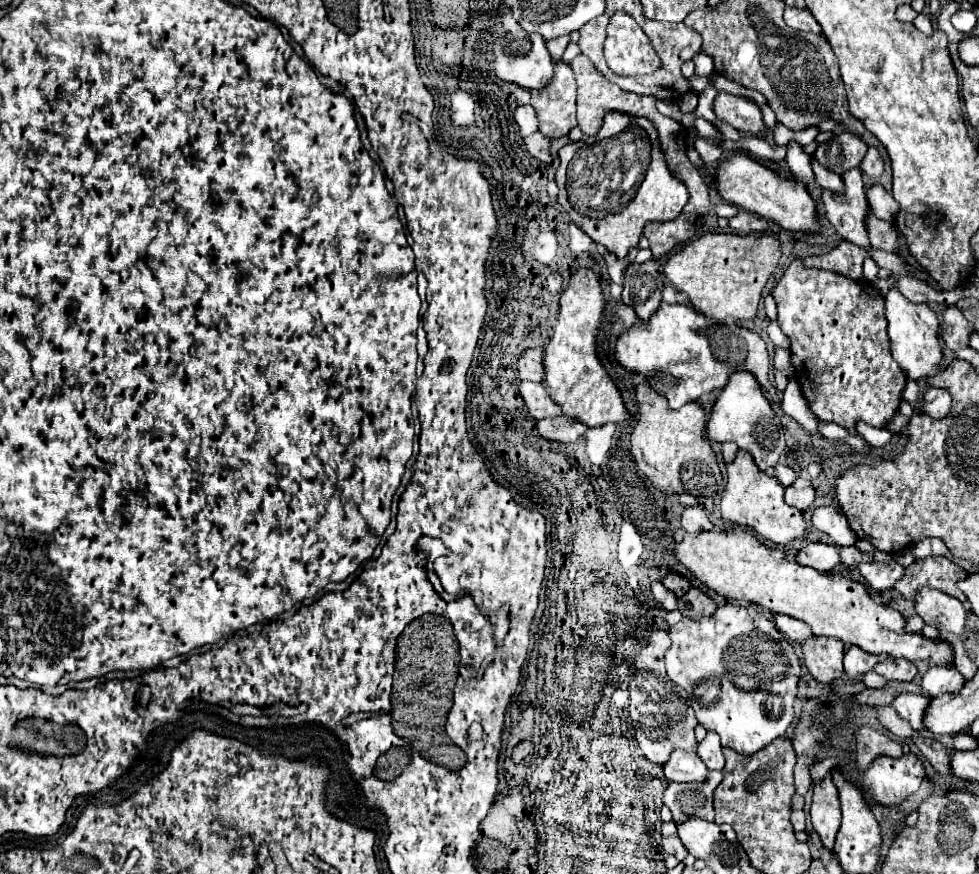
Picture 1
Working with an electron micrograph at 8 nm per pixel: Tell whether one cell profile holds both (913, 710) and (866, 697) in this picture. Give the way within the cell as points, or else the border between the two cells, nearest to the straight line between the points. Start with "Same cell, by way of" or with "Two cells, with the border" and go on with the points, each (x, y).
Two cells, with the border (891, 705), (892, 701), (902, 693), (908, 692), (913, 694), (926, 694)

